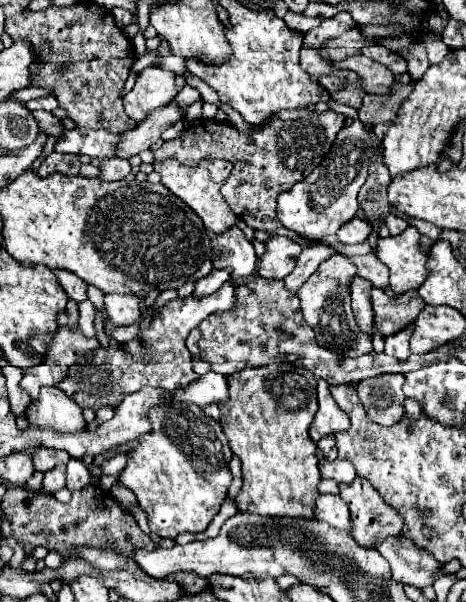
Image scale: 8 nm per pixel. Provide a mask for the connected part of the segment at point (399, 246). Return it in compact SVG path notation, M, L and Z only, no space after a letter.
M408 228L398 236L378 238L372 252L388 266L390 270L390 288L398 294L420 288L426 280L428 270L428 254L422 254L418 248L420 232L416 228Z

